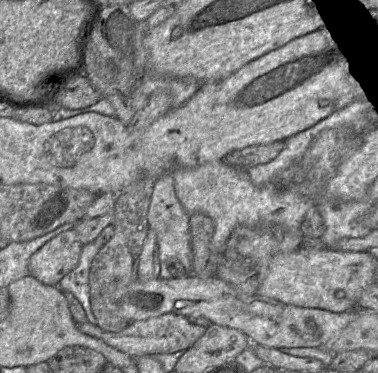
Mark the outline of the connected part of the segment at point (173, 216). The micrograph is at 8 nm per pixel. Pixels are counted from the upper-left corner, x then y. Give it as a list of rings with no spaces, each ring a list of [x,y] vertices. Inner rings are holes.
[[[165,173],[154,183],[152,189],[149,210],[147,214],[148,230],[154,230],[157,235],[158,254],[160,259],[160,273],[162,279],[173,278],[172,273],[167,268],[169,260],[177,260],[184,269],[184,275],[188,276],[192,268],[192,255],[189,215],[179,202],[171,173]]]

